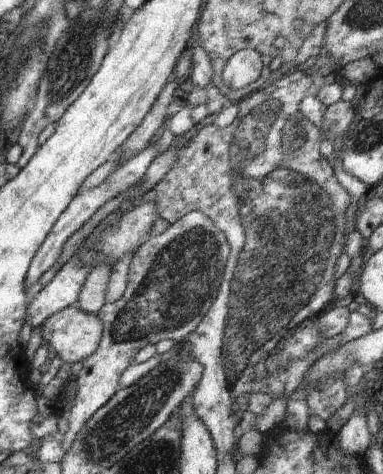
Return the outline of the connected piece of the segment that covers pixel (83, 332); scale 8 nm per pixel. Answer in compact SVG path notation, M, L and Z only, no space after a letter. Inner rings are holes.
M72 306L56 311L40 327L52 356L72 364L82 362L98 349L103 331L96 315Z

